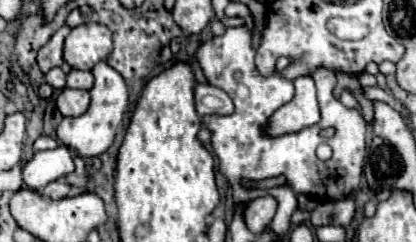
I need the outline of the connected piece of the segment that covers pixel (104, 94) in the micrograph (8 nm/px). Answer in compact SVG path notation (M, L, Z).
M100 60L94 68L94 86L90 90L90 96L92 96L92 102L90 102L90 108L82 114L82 116L76 116L76 118L62 118L62 122L58 124L58 140L74 150L78 156L82 158L92 158L92 156L100 156L104 150L110 148L110 144L114 142L114 136L122 124L122 118L128 110L128 88L126 88L126 82L124 78L112 68L108 66L106 60Z

